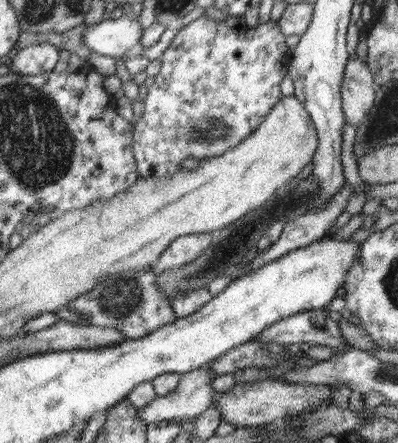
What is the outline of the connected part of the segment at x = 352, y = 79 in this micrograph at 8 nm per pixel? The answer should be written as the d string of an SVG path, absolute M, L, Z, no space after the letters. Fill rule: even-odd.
M355 57L348 58L340 90L346 123L357 129L366 120L374 106L377 89L367 64Z

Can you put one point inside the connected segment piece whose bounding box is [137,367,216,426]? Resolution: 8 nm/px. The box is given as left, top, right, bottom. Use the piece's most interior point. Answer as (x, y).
(193, 394)

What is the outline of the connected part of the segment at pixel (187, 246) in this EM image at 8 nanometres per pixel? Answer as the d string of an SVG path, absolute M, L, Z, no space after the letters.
M211 233L187 234L171 242L156 261L155 270L159 274L164 270L174 269L192 262L200 253L210 246Z

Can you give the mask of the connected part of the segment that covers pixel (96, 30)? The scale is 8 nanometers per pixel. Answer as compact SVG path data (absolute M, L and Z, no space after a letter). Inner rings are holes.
M124 14L117 19L102 19L97 25L88 25L82 39L90 51L119 59L140 43L143 30L135 16Z

